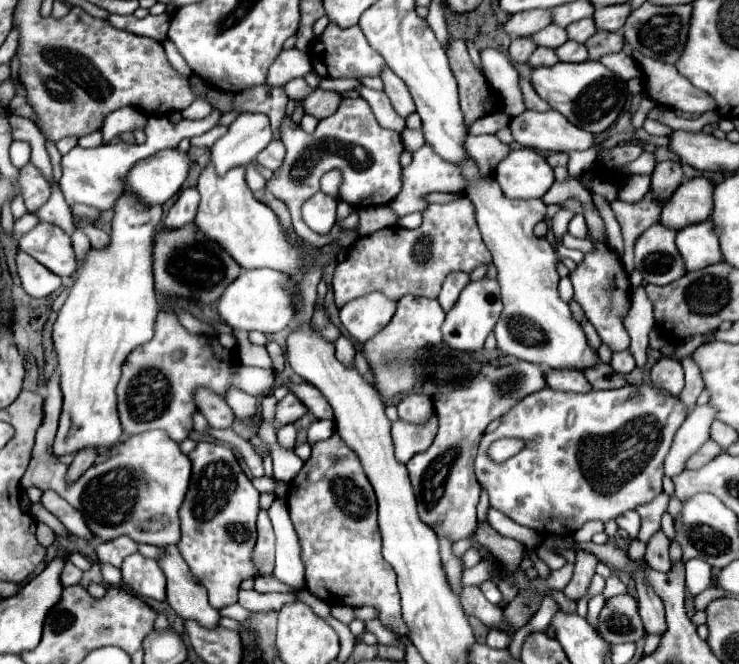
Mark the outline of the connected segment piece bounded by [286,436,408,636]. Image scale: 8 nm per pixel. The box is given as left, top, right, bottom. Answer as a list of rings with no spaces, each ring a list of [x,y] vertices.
[[[331,436],[312,444],[312,454],[304,462],[298,476],[288,484],[288,512],[294,524],[294,530],[300,540],[300,558],[306,568],[306,588],[328,606],[376,606],[380,612],[380,622],[394,628],[402,636],[408,636],[408,628],[400,614],[400,594],[396,588],[394,568],[382,558],[380,546],[382,538],[378,532],[378,514],[376,514],[376,496],[374,490],[360,466],[360,460],[352,450],[340,440],[340,436]]]

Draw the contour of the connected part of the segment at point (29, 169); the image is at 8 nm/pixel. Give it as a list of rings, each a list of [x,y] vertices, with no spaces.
[[[28,164],[20,170],[18,182],[20,182],[20,190],[22,190],[28,212],[36,212],[42,204],[46,204],[46,200],[50,196],[50,184],[32,164]]]

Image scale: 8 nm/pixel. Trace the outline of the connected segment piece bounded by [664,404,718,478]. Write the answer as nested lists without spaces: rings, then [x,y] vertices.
[[[712,404],[694,406],[690,416],[678,428],[672,448],[666,456],[664,470],[666,476],[676,476],[686,468],[686,462],[692,454],[696,454],[710,440],[710,426],[716,420],[716,408]]]

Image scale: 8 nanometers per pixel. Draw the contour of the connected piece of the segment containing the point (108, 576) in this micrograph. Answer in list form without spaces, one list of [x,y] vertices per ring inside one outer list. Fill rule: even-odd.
[[[98,562],[100,570],[102,570],[102,578],[106,584],[120,584],[122,582],[122,574],[116,566],[112,564],[106,564],[106,562]]]

